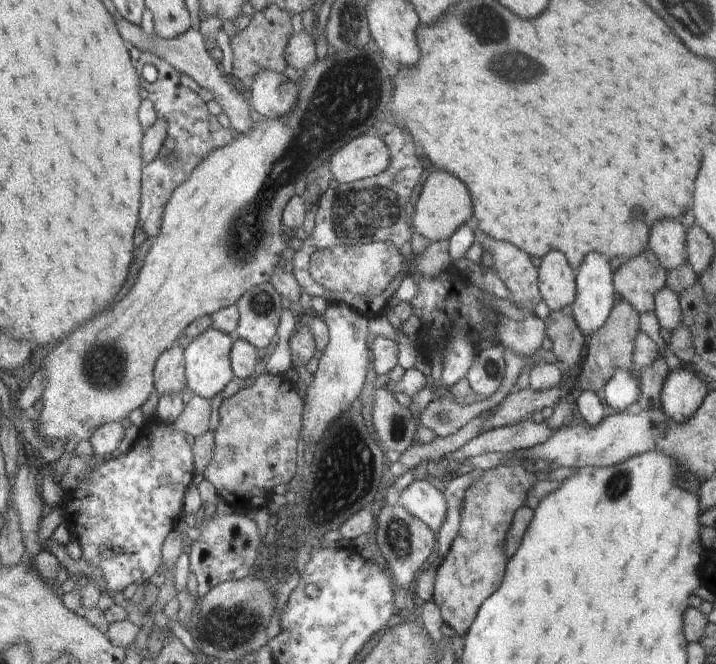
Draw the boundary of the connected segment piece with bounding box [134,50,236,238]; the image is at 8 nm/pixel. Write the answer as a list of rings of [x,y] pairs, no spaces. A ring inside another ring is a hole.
[[[142,50],[142,56],[140,54],[138,60],[134,62],[134,67],[138,72],[141,70],[142,76],[146,61],[152,62],[151,64],[156,66],[156,70],[158,70],[156,82],[150,80],[146,82],[142,78],[140,84],[141,88],[148,92],[147,99],[153,102],[157,119],[166,122],[164,144],[162,144],[156,159],[144,167],[144,192],[148,192],[148,198],[142,200],[140,222],[144,226],[144,232],[154,238],[160,230],[164,207],[174,194],[174,189],[190,178],[194,168],[200,162],[204,162],[212,150],[218,150],[218,148],[230,144],[235,139],[236,134],[231,129],[220,125],[216,116],[208,111],[206,102],[200,98],[198,93],[181,84],[180,76],[182,74],[176,68],[172,68],[164,58],[156,56],[154,52],[151,52],[152,56],[148,54],[148,60],[144,60],[143,51],[148,50]],[[170,158],[174,158],[174,160],[170,160]]]

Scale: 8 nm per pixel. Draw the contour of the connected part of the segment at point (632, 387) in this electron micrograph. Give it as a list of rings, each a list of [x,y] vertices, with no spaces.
[[[616,368],[614,376],[604,386],[602,400],[607,405],[608,411],[625,413],[628,408],[637,410],[640,396],[642,396],[642,386],[632,374],[632,369]]]

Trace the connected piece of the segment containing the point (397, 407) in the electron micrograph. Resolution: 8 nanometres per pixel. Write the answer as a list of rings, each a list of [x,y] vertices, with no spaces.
[[[375,388],[372,418],[376,436],[386,450],[403,453],[417,441],[417,414],[398,403],[389,389]]]

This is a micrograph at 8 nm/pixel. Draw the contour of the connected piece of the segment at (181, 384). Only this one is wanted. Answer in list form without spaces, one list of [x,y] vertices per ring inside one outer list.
[[[176,343],[163,352],[156,361],[154,368],[154,386],[159,395],[188,395],[184,348]]]

